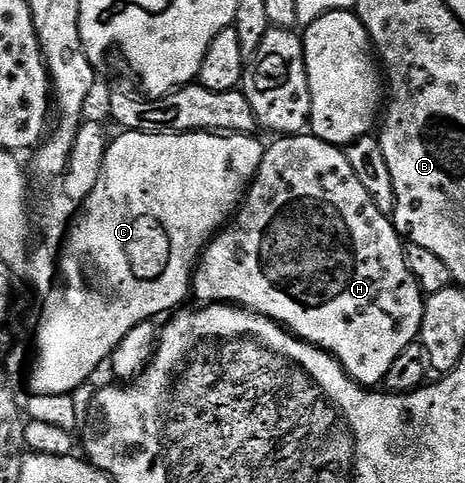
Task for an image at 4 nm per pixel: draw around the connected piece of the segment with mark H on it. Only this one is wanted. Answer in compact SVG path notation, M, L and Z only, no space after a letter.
M285 135L274 140L276 143L266 148L263 160L257 169L255 179L243 196L242 204L233 218L216 234L215 238L203 248L197 266L193 271L193 295L199 298L200 304L229 303L236 307L245 307L255 311L267 319L272 319L298 339L327 351L345 369L349 378L361 387L375 389L382 384L384 377L397 361L398 355L405 350L405 345L416 342L419 338L419 326L423 316L425 292L419 288L419 282L407 264L407 252L404 240L395 231L394 222L377 205L373 205L373 197L363 188L361 181L353 174L346 154L336 144L321 141L316 135Z

